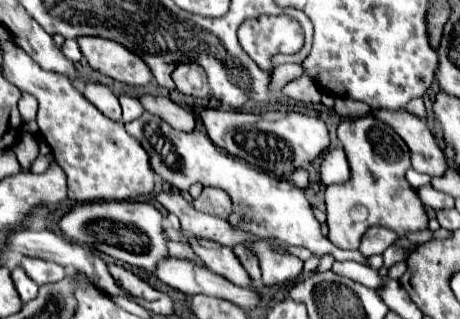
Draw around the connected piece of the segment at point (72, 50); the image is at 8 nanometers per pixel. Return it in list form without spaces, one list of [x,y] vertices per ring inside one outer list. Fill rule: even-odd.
[[[66,39],[64,45],[62,45],[62,53],[64,53],[70,61],[80,61],[80,57],[82,57],[76,39]]]

